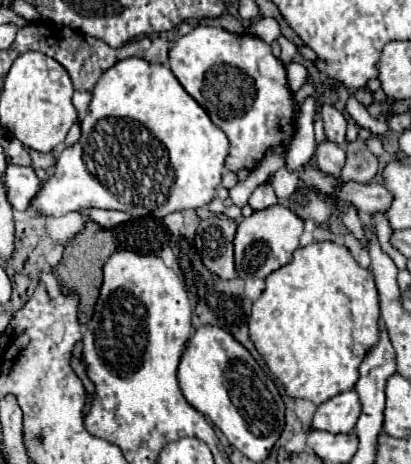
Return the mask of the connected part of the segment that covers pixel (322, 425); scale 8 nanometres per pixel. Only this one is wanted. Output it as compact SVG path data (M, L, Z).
M347 391L321 403L313 415L309 429L327 433L349 433L355 427L357 419L359 399L355 397L355 391Z

